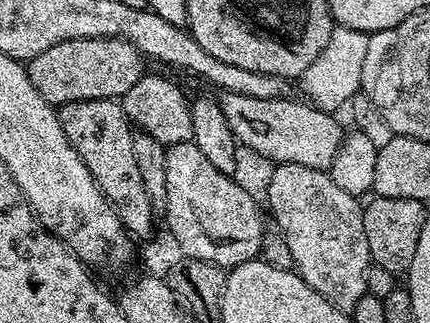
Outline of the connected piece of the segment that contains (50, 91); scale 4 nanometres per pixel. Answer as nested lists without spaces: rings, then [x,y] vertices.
[[[120,37],[116,39],[68,39],[59,41],[59,45],[51,45],[51,49],[43,49],[43,53],[28,60],[27,70],[31,85],[35,85],[39,97],[43,97],[48,103],[60,105],[69,103],[73,99],[75,101],[120,100],[121,96],[127,93],[127,89],[131,89],[131,85],[135,85],[135,81],[141,79],[143,74],[141,62],[143,62],[143,56],[137,50],[137,44],[127,39]]]

